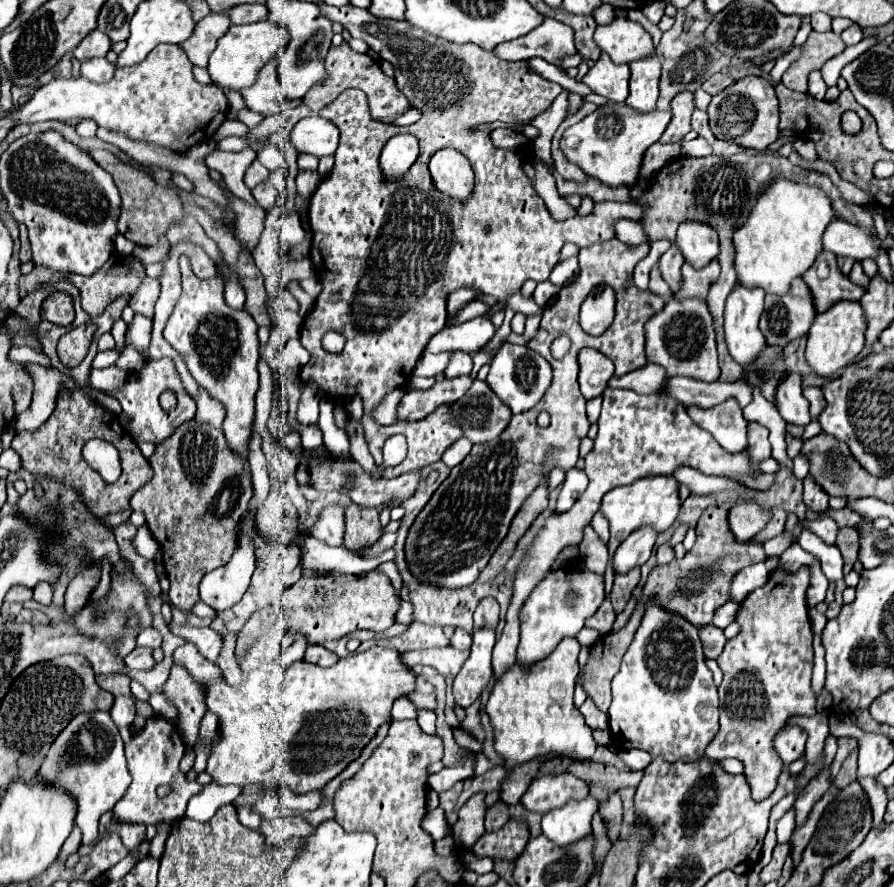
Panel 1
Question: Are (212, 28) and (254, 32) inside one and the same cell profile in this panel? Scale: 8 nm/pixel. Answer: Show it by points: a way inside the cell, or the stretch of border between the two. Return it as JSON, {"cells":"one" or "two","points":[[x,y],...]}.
{"cells":"two","points":[[207,68],[209,56],[216,48],[218,39],[226,34],[231,24]]}

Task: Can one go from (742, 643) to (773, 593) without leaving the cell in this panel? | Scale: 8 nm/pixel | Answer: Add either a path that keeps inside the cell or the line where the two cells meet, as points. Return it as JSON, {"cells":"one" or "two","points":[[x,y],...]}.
{"cells":"one","points":[[740,650],[751,653]]}

